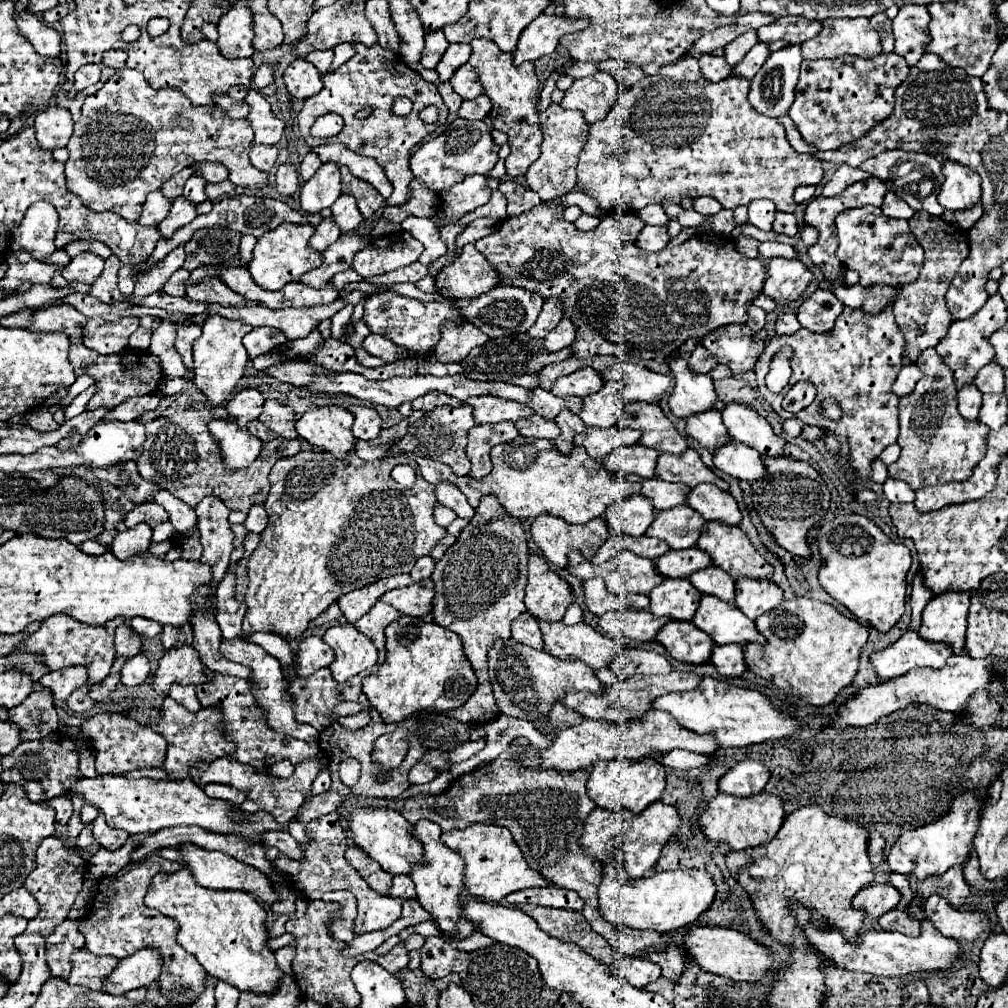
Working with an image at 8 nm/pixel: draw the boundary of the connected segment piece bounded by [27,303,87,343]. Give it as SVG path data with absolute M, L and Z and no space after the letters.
M69 303L51 305L45 309L37 309L31 323L27 325L29 331L61 331L69 337L71 343L81 343L81 329L87 317L81 315Z

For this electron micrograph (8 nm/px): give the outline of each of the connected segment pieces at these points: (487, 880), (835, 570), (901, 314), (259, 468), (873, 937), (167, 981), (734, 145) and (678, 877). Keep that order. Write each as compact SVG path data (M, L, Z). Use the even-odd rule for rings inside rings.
M469 825L465 831L449 831L441 835L441 841L457 851L465 859L465 883L467 893L473 897L481 897L481 901L499 903L509 893L529 889L529 887L549 887L553 885L539 871L529 869L521 849L513 841L509 829L497 825Z
M857 513L825 521L819 527L817 547L821 555L821 587L855 617L881 633L889 631L905 611L905 577L911 567L911 551L903 543L893 543L871 519Z
M917 211L909 219L909 227L917 237L917 243L925 251L925 261L917 281L901 287L901 297L897 299L897 305L893 305L893 313L897 327L903 331L905 337L905 357L915 361L921 355L921 351L935 347L945 337L953 321L945 305L945 293L949 289L949 279L955 277L961 261L969 255L969 241L967 233L963 233L955 225L945 223L941 217L925 215L921 211Z
M211 409L211 411L183 411L169 417L159 417L145 423L147 439L145 439L145 451L137 459L139 475L147 481L155 481L161 489L167 489L183 503L195 507L203 497L215 495L219 497L231 511L243 511L247 513L253 503L263 503L269 493L269 473L273 465L283 457L293 457L301 451L299 439L285 441L271 429L267 429L261 421L251 421L247 429L251 435L259 437L263 441L259 457L245 469L227 469L223 465L221 447L215 441L215 437L209 433L209 421L213 419L226 419L226 409Z
M793 905L793 915L797 917L797 923L805 929L805 933L809 933L809 939L813 939L815 947L825 951L829 957L833 957L837 967L849 971L863 971L879 977L905 977L913 973L947 971L959 961L959 955L963 951L961 943L957 943L955 939L941 937L935 925L931 925L931 921L927 919L921 921L919 937L905 937L901 933L889 933L889 931L883 933L867 931L867 933L859 933L855 943L849 943L841 937L839 931L827 931L827 933L817 931L815 925L809 925L809 913L805 913L805 909L797 909L797 905Z
M151 855L149 859L131 865L123 875L119 875L113 881L113 889L115 889L113 899L109 903L95 903L93 915L81 925L81 931L85 933L87 939L85 949L91 951L93 955L113 955L117 959L125 959L145 947L157 949L159 955L163 957L163 981L159 981L157 987L159 993L167 997L169 1007L193 1005L203 993L205 977L207 977L199 961L177 943L177 933L179 933L177 921L163 917L161 913L149 909L143 903L143 897L149 891L151 881L157 873L175 873L179 869L181 865L177 861L167 861L167 859L163 861L159 855ZM145 915L155 915L155 917L145 917Z
M687 57L685 61L677 61L677 63L671 63L671 65L665 65L661 67L655 75L647 75L643 77L637 85L631 85L629 89L625 89L625 93L619 95L617 103L613 105L613 109L609 111L609 115L597 123L591 125L591 131L589 131L589 141L587 145L583 147L583 151L579 153L579 165L577 165L577 189L591 195L593 199L599 201L601 209L605 209L605 213L627 213L627 211L637 211L649 203L659 203L663 199L671 199L675 203L679 203L683 197L701 197L701 195L709 195L709 197L715 197L723 209L735 209L739 205L749 205L751 201L755 199L771 199L779 211L785 211L785 213L793 213L797 209L797 203L793 199L793 193L797 187L801 185L819 185L821 177L823 177L823 167L821 167L821 161L815 159L813 155L803 155L803 153L797 153L787 137L785 137L785 129L779 121L773 121L769 117L761 117L761 113L757 113L751 103L747 101L747 93L749 93L749 87L751 87L751 81L745 79L745 77L739 77L739 75L729 75L725 81L719 81L719 83L711 83L703 77L701 69L699 69L699 63L695 57ZM617 149L627 149L625 151L625 161L619 163L619 159L611 157Z
M619 857L607 861L605 865L601 865L601 873L603 873L603 883L599 887L599 911L605 919L609 919L611 923L619 923L619 925L627 925L631 929L651 929L657 933L669 933L675 931L679 927L685 925L693 925L699 915L703 911L707 911L715 899L717 887L713 877L707 871L701 869L677 869L677 871L663 871L657 873L657 879L635 879L631 881L625 871L623 865L617 863Z

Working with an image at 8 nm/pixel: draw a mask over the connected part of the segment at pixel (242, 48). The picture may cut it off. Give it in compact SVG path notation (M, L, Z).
M229 11L225 17L221 17L217 29L219 29L217 47L221 55L225 55L227 59L253 55L253 47L251 47L253 29L245 13Z

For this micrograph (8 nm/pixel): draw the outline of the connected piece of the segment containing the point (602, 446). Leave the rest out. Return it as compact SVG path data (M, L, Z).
M613 425L609 429L593 429L587 427L581 435L575 435L573 443L585 447L587 455L593 459L601 459L609 455L613 449L623 445L635 445L639 441L639 435L635 429Z

